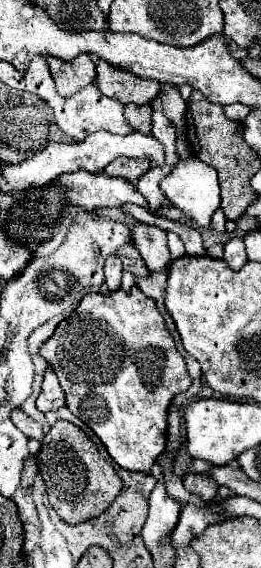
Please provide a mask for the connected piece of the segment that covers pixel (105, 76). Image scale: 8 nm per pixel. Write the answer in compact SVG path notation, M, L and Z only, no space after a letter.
M106 61L96 65L96 87L110 99L120 103L136 103L146 105L152 103L160 93L160 83L150 79L140 79L130 71L114 69Z

